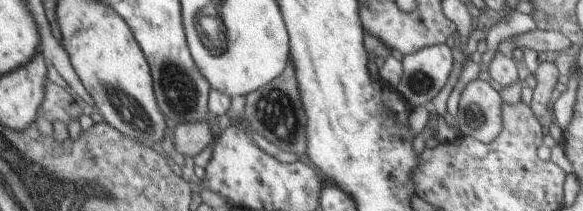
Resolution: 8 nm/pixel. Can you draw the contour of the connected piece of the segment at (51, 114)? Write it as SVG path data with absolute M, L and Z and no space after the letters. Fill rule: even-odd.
M49 83L46 85L45 101L41 106L48 121L62 120L68 124L71 118L78 118L81 113L80 107L72 99L73 93L67 87Z

